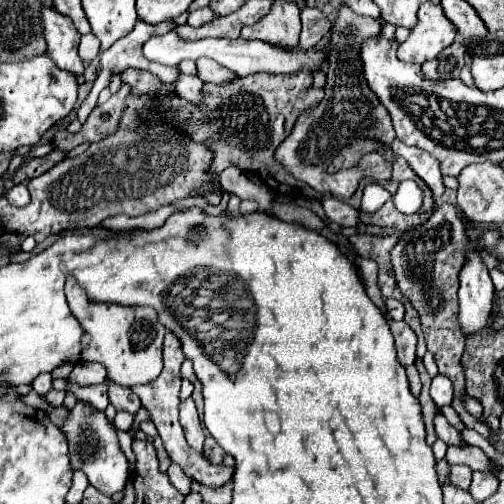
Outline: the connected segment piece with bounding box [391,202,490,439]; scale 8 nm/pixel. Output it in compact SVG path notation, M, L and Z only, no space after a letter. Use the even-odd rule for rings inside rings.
M449 202L441 204L431 220L423 224L423 228L415 228L407 236L399 236L399 244L391 250L391 264L397 278L397 284L403 296L409 298L413 308L417 308L421 316L423 334L427 340L427 348L433 352L435 362L441 374L447 374L455 388L453 408L459 412L461 420L467 428L475 429L481 436L488 439L490 430L487 426L476 421L461 404L459 396L465 390L465 378L461 368L461 356L465 350L465 338L457 326L457 290L459 290L459 272L467 260L467 254L473 250L473 242L465 234L465 226L457 216L457 208Z

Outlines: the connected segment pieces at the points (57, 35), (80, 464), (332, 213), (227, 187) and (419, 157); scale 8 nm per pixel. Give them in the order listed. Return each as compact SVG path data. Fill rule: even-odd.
M43 6L41 10L45 40L47 40L47 54L61 70L69 70L73 74L83 74L83 64L77 54L79 46L79 32L67 20L67 16L59 14L51 6Z
M79 402L61 430L69 438L69 448L71 448L71 466L73 470L83 470L89 478L89 482L103 494L111 496L115 492L121 492L127 478L129 478L129 460L125 452L119 446L115 430L107 424L107 418L103 412L91 408L87 402Z
M325 198L321 206L331 222L337 222L339 226L351 226L351 228L359 226L359 210L355 212L355 208L351 208L349 204L337 198Z
M229 166L223 174L219 174L219 182L221 182L221 188L225 192L231 192L231 194L237 194L241 200L257 200L259 204L259 211L267 214L273 214L271 208L271 190L267 186L255 186L253 182L247 180L247 176L235 168L235 166Z
M395 140L391 144L391 150L395 154L403 156L407 160L407 164L413 168L413 172L427 182L427 186L433 190L435 200L443 194L445 186L443 186L443 180L441 180L441 164L439 164L439 160L435 160L431 154L423 152L421 148L405 146L401 140Z

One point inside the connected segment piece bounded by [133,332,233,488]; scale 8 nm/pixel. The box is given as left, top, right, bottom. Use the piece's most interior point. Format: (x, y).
(160, 397)

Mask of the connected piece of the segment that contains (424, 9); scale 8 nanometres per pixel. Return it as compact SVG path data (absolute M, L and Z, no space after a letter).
M423 4L419 8L419 24L411 36L399 46L399 60L423 64L437 58L455 40L455 26L445 18L441 6Z

